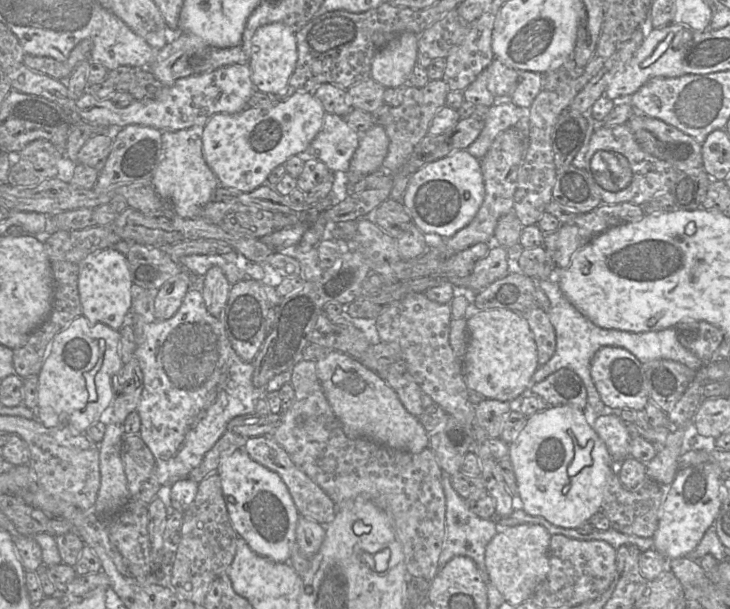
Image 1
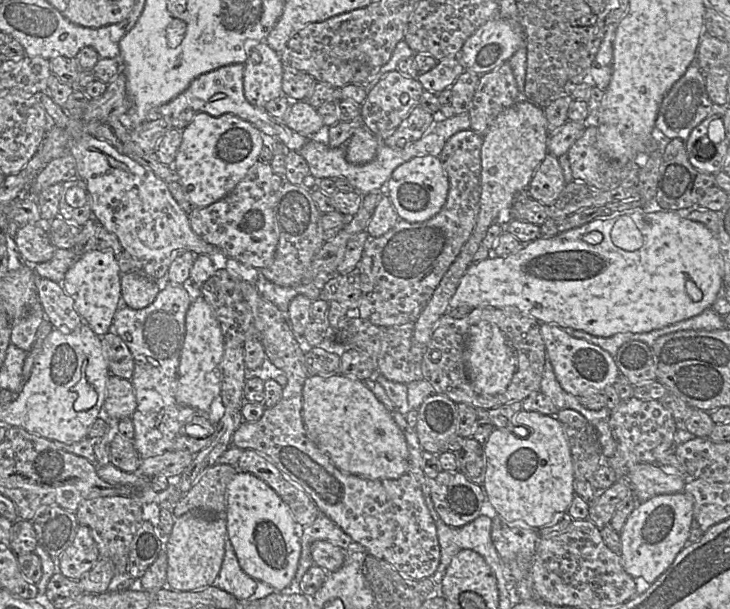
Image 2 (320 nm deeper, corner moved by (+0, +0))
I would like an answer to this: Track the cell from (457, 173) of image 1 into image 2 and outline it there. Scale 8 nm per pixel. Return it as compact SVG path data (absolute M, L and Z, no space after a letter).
M426 155L412 158L398 166L385 187L400 219L410 223L424 222L435 216L444 206L449 191L449 180L439 157Z

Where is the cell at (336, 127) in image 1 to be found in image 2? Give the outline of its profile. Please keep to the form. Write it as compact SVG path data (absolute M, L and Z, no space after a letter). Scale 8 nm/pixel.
M236 63L201 74L178 96L157 108L151 109L148 114L148 120L162 117L173 128L183 130L197 113L204 112L213 117L230 113L255 126L260 131L262 140L263 136L266 135L277 137L287 150L300 150L309 137L290 129L283 123L282 119L271 116L264 107L250 104L243 92L243 71L244 64Z

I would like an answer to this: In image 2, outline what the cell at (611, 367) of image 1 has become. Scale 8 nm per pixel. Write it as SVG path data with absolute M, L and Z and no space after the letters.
M541 323L540 331L545 344L546 354L552 364L556 379L566 392L579 397L586 391L603 391L606 386L615 383L620 372L614 357L607 351L584 339L575 338L569 335L564 329L556 324Z

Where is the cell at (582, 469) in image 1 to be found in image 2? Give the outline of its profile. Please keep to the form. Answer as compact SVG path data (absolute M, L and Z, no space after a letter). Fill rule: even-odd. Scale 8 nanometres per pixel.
M521 410L510 426L495 428L483 445L486 473L482 485L497 514L506 522L523 521L540 529L556 514L568 511L574 498L574 471L569 444L564 429L555 416ZM523 426L529 434L525 438L512 432L512 427Z

